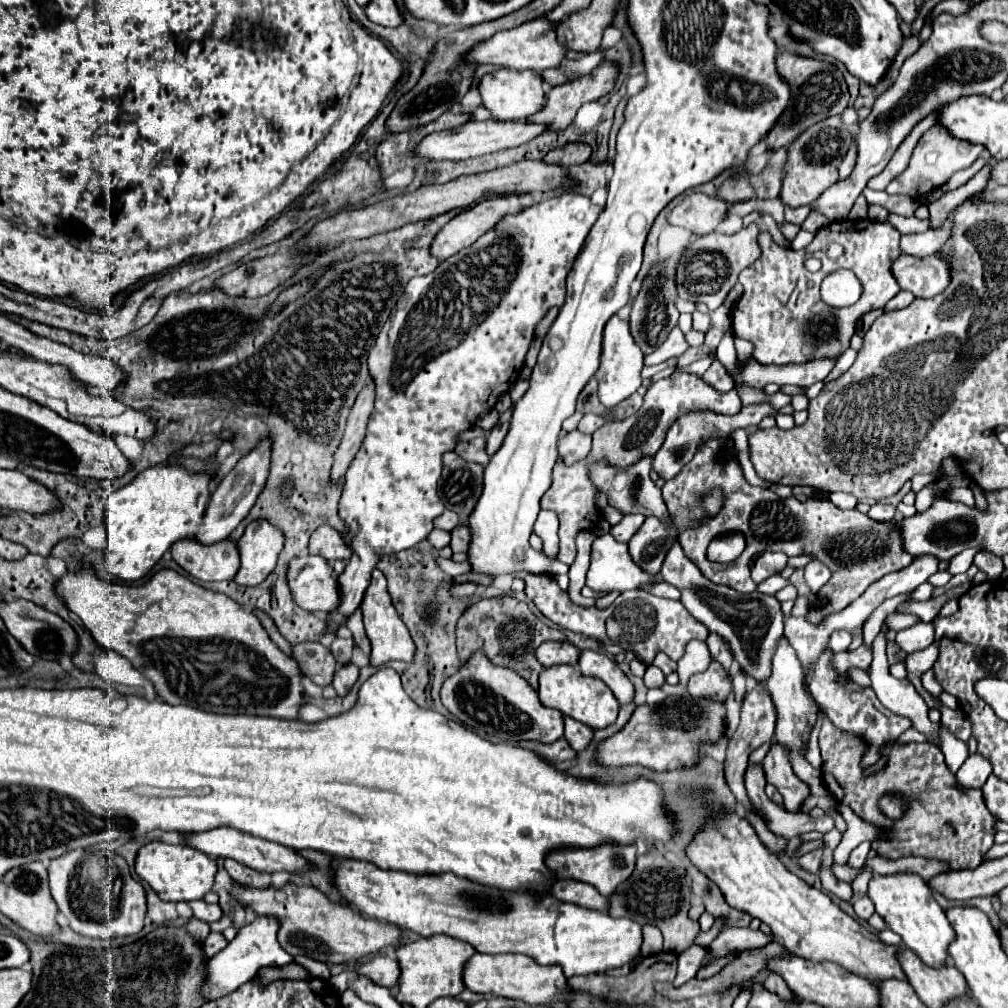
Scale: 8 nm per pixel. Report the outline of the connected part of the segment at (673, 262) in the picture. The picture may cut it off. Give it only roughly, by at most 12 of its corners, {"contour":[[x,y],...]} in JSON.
{"contour":[[653,262],[631,306],[643,354],[677,326],[677,264]]}

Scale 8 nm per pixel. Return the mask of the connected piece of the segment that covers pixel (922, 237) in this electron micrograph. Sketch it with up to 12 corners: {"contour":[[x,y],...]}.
{"contour":[[953,220],[901,236],[901,250],[929,256],[949,240]]}

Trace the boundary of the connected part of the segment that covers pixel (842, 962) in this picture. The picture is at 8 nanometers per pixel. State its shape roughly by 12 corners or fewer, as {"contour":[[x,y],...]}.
{"contour":[[737,814],[687,846],[729,906],[809,962],[907,980],[881,942],[791,874]]}

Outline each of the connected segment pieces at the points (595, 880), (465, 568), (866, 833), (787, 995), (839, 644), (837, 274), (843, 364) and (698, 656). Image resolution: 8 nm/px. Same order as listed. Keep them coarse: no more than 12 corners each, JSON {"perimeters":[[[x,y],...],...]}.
{"perimeters":[[[635,846],[565,848],[545,858],[557,878],[613,896],[635,868]],[[435,556],[439,568],[449,576],[469,572],[467,562],[457,564]],[[841,806],[847,822],[843,840],[835,848],[835,864],[847,864],[851,851],[872,842],[881,828],[857,820],[851,808]],[[771,974],[765,988],[793,1002],[793,990],[779,974]],[[845,630],[831,634],[827,646],[843,652],[851,644],[851,634]],[[845,268],[821,284],[821,298],[833,308],[861,296],[859,280]],[[849,348],[824,383],[836,380],[855,361],[857,351]],[[691,640],[677,662],[679,684],[664,683],[668,696],[685,696],[687,680],[709,666],[709,650]]]}

